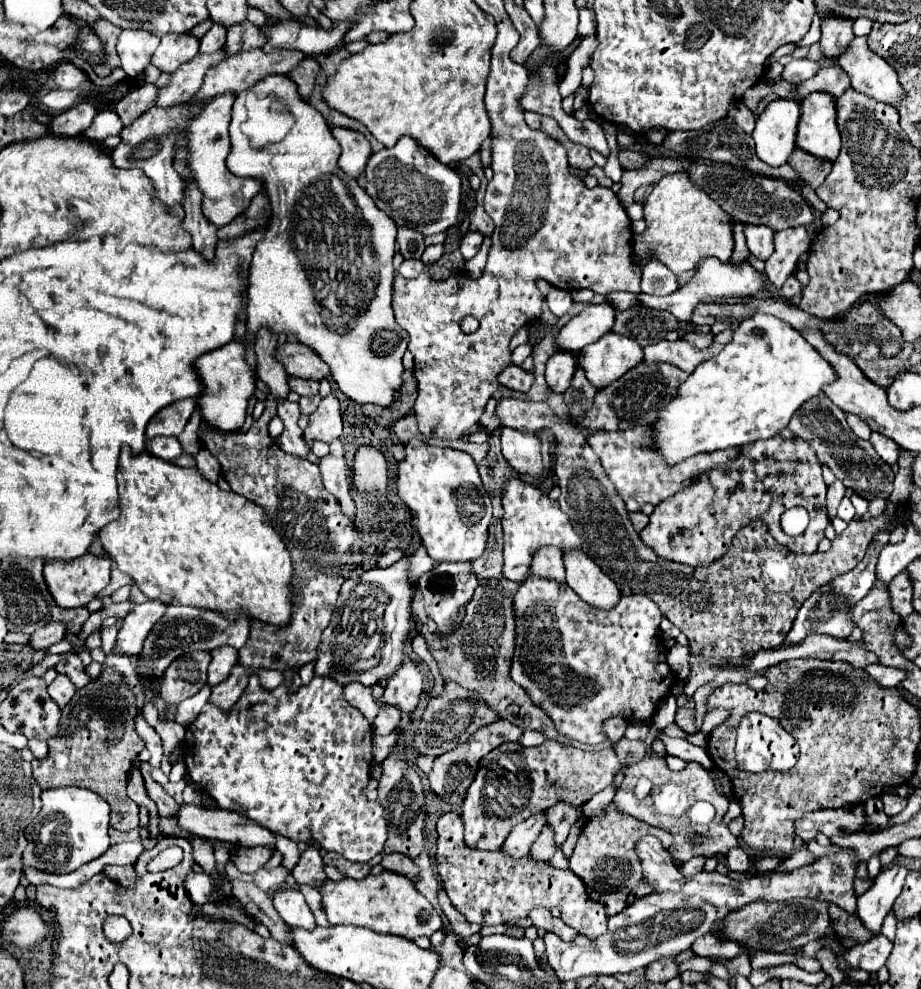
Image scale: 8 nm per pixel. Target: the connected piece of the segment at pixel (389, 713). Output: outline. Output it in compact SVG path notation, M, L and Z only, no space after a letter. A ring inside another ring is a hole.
M393 705L381 709L379 715L377 715L377 719L375 719L375 723L373 723L373 733L377 733L377 735L389 735L391 731L397 729L399 719L401 719L401 713Z

